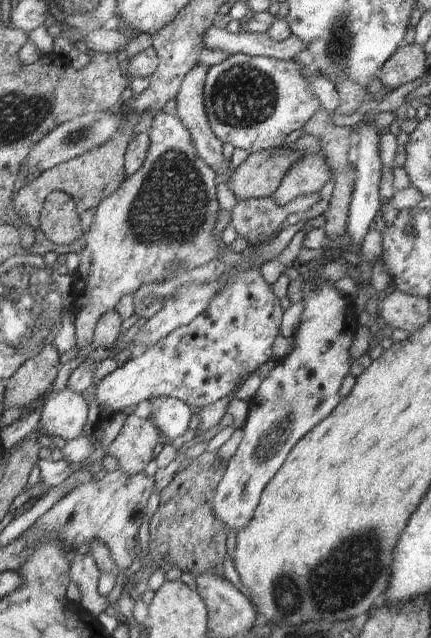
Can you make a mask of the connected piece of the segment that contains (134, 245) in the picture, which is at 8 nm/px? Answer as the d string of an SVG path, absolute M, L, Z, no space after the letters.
M160 111L153 118L152 126L150 126L148 135L151 143L149 144L147 157L142 165L142 168L137 170L135 173L128 175L124 179L124 182L116 189L116 192L113 192L110 196L108 196L108 198L102 199L99 202L99 205L96 207L94 222L89 228L89 231L84 234L82 238L85 242L85 247L79 256L80 264L77 272L76 274L73 274L69 301L73 309L77 312L75 314L75 335L78 349L86 348L93 342L95 326L100 316L109 310L115 309L115 306L119 303L119 300L122 297L136 292L136 290L138 290L138 288L140 288L140 286L144 283L151 283L152 281L159 281L160 279L163 279L164 276L166 276L166 272L173 272L174 267L193 269L208 264L208 261L222 259L222 262L227 266L227 268L231 269L235 264L241 263L244 259L246 259L243 254L231 252L221 240L218 241L213 236L213 228L217 223L217 214L221 208L218 204L218 199L216 198L216 185L219 180L217 174L214 170L212 170L212 167L208 166L208 163L199 157L199 154L196 152L195 144L193 143L192 137L189 135L186 126L181 123L181 120L177 117L177 115L172 116Z

